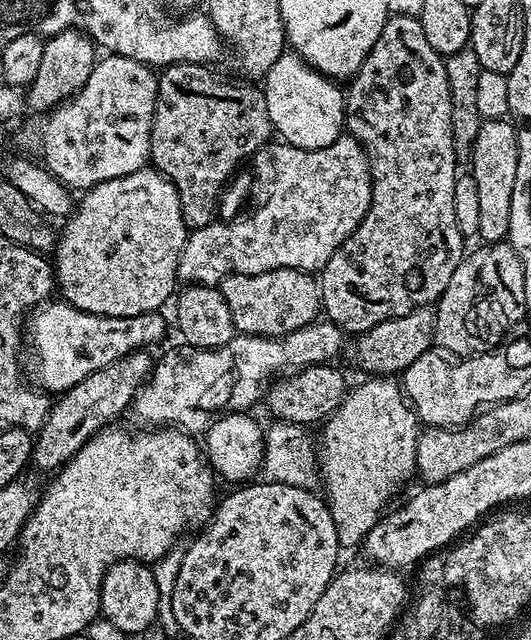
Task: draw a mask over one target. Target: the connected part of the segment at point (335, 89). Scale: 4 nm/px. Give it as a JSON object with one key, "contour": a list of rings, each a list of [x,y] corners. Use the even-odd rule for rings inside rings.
{"contour":[[[285,50],[262,78],[266,110],[275,135],[293,148],[318,150],[335,142],[346,128],[346,96],[341,85],[311,68],[301,56]]]}

